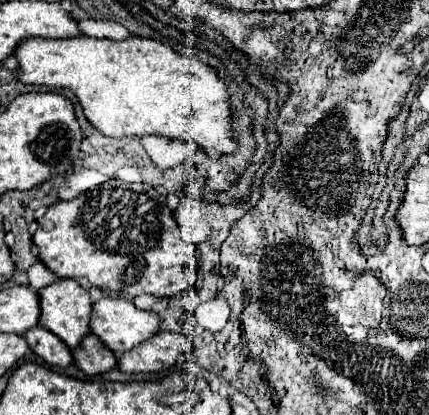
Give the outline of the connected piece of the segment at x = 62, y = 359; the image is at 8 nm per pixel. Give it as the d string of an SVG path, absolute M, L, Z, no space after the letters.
M35 326L25 334L25 340L29 344L29 348L41 356L45 362L59 366L59 368L67 368L73 362L73 354L71 348L65 346L65 342L61 342L53 332L45 330L43 326Z

